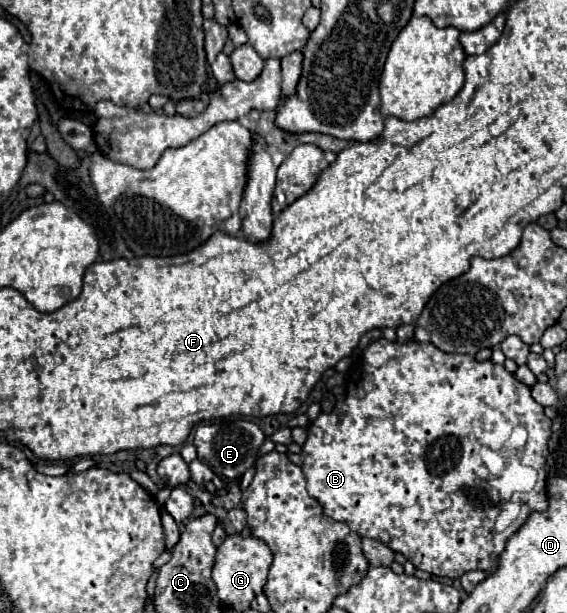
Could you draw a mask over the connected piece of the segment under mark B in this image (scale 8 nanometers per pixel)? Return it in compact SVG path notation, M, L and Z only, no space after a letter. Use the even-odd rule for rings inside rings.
M385 338L371 342L371 346L363 352L363 360L359 364L359 368L355 368L351 382L349 382L349 396L345 398L345 402L337 404L333 408L333 412L329 414L321 414L317 420L313 420L307 428L307 442L303 444L301 456L303 456L303 472L307 478L307 490L313 498L317 498L323 504L323 510L327 516L331 516L337 522L347 524L351 530L355 530L359 536L369 536L375 538L383 544L387 544L393 552L401 552L415 568L429 572L433 576L441 576L441 578L461 578L461 574L469 572L469 570L493 570L499 562L499 556L505 548L505 542L527 522L531 512L543 512L547 508L547 492L545 492L545 474L541 472L541 480L533 486L531 492L527 492L527 500L521 500L521 514L519 518L503 532L493 534L491 528L495 524L495 516L497 516L497 492L493 492L487 484L477 484L477 480L485 480L491 478L491 474L487 472L487 468L483 466L481 460L481 448L489 448L491 446L491 438L489 434L493 434L497 424L509 424L511 428L515 428L517 424L523 426L527 430L527 434L543 434L543 446L535 444L535 442L527 442L525 450L547 450L547 440L551 436L551 420L545 416L543 406L537 404L531 398L531 390L529 386L521 384L513 374L509 374L503 366L493 364L491 360L485 362L477 362L473 356L469 354L447 354L441 352L437 346L433 344L417 344L417 342L409 342L409 344L399 344L399 342L387 342Z

